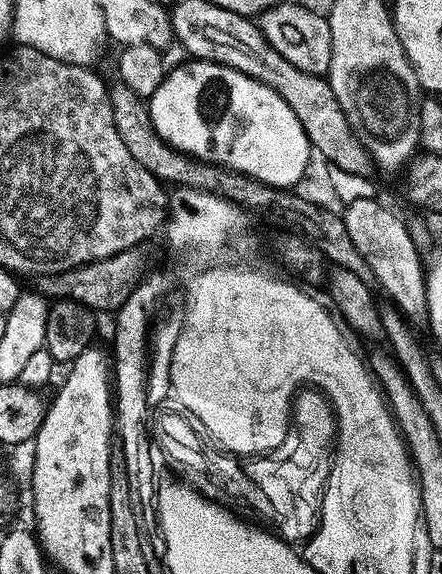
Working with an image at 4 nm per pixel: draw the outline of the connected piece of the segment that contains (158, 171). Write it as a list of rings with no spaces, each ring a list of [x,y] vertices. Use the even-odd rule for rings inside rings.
[[[114,81],[108,87],[110,93],[110,104],[112,105],[112,117],[116,121],[116,129],[120,133],[120,141],[124,141],[124,145],[128,149],[128,153],[132,153],[132,157],[140,166],[145,168],[150,175],[159,181],[167,179],[170,185],[185,185],[188,187],[196,187],[203,189],[213,189],[221,196],[225,196],[229,200],[237,200],[239,180],[233,174],[223,173],[217,166],[209,167],[209,162],[195,161],[189,154],[181,155],[167,140],[161,139],[160,136],[154,134],[154,126],[152,125],[152,117],[147,100],[141,99],[136,93],[132,93],[132,89],[128,89],[128,85],[124,85],[121,81]]]

